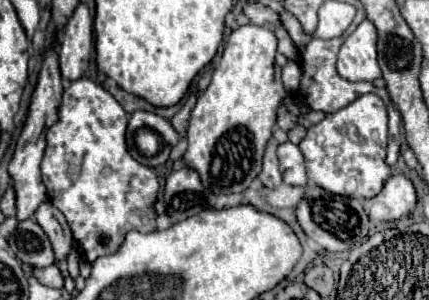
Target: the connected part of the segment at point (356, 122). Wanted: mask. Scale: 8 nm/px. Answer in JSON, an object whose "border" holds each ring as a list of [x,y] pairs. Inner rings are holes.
{"border":[[[363,95],[357,101],[353,101],[349,107],[327,115],[321,123],[307,129],[305,139],[301,141],[301,153],[307,163],[307,177],[323,187],[329,193],[345,195],[353,199],[369,199],[375,197],[385,181],[391,175],[391,167],[385,163],[387,155],[387,109],[385,103],[377,95]]]}

